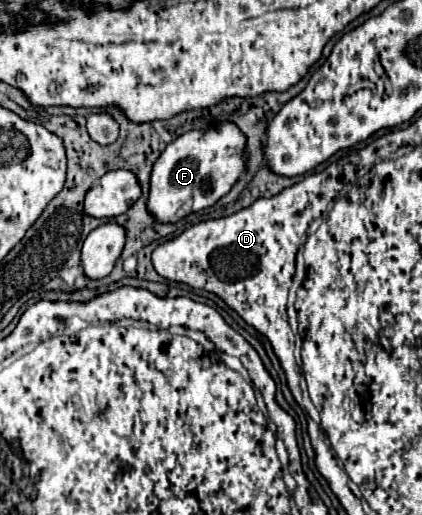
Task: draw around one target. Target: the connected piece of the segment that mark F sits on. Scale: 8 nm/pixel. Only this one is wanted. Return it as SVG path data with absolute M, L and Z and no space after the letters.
M224 121L212 129L188 131L166 145L150 173L150 193L146 209L156 223L176 223L188 213L214 205L230 191L244 173L244 135L240 129Z

